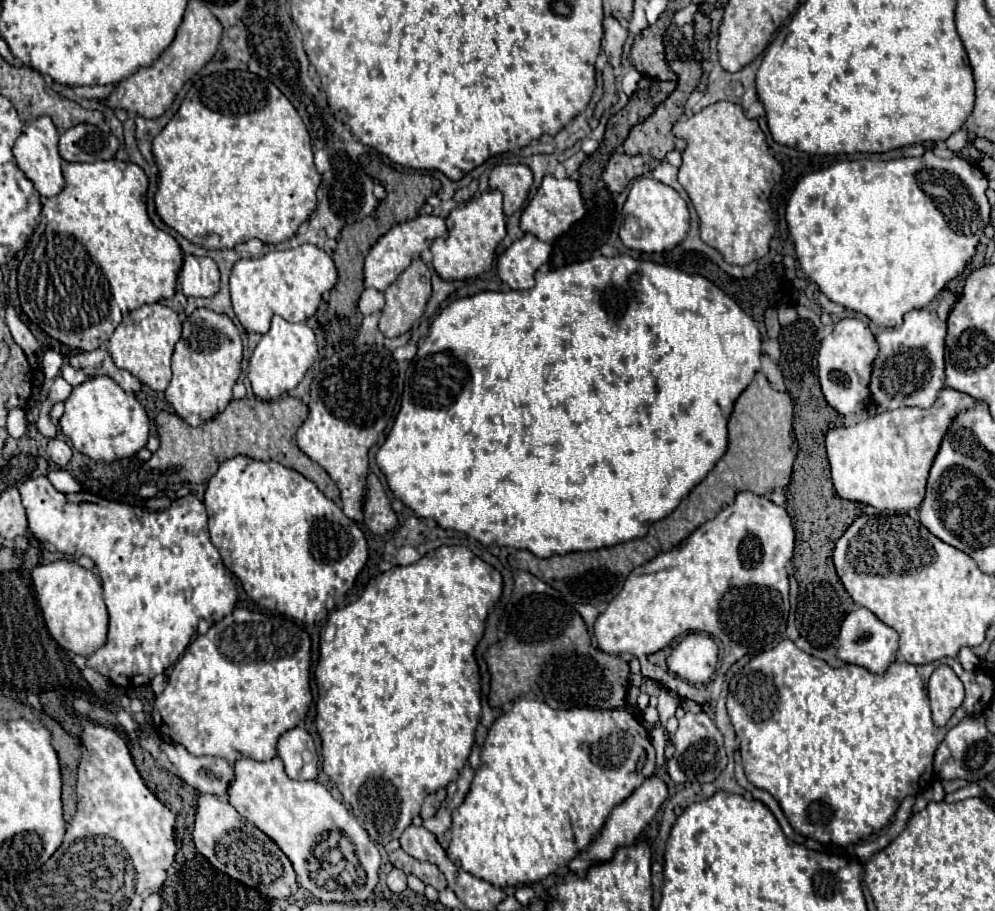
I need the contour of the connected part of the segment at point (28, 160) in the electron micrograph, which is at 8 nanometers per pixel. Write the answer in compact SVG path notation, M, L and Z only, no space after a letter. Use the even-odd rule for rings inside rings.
M39 117L25 125L23 133L19 135L17 143L13 145L13 155L17 161L17 167L23 171L23 175L35 185L35 189L43 197L55 197L63 191L65 179L61 175L61 155L59 155L59 133L49 117Z

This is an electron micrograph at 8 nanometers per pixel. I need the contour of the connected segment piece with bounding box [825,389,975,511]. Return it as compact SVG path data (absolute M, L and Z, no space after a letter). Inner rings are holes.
M943 389L929 409L903 407L885 415L863 417L853 427L837 427L825 435L831 479L841 499L871 505L875 509L911 511L925 497L929 467L939 443L957 411L975 403L973 397L955 389Z

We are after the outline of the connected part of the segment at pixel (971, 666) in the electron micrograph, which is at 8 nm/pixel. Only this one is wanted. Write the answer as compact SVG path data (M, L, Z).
M963 647L963 649L959 651L957 661L963 665L963 669L965 669L965 671L975 671L975 669L977 669L977 665L979 665L979 659L977 659L977 657L973 655L973 651L971 651L971 649L967 649L967 647Z

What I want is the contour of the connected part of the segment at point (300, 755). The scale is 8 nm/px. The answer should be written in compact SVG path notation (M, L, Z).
M289 729L279 737L277 753L285 763L285 771L291 779L305 781L317 777L317 749L311 735L305 729Z

